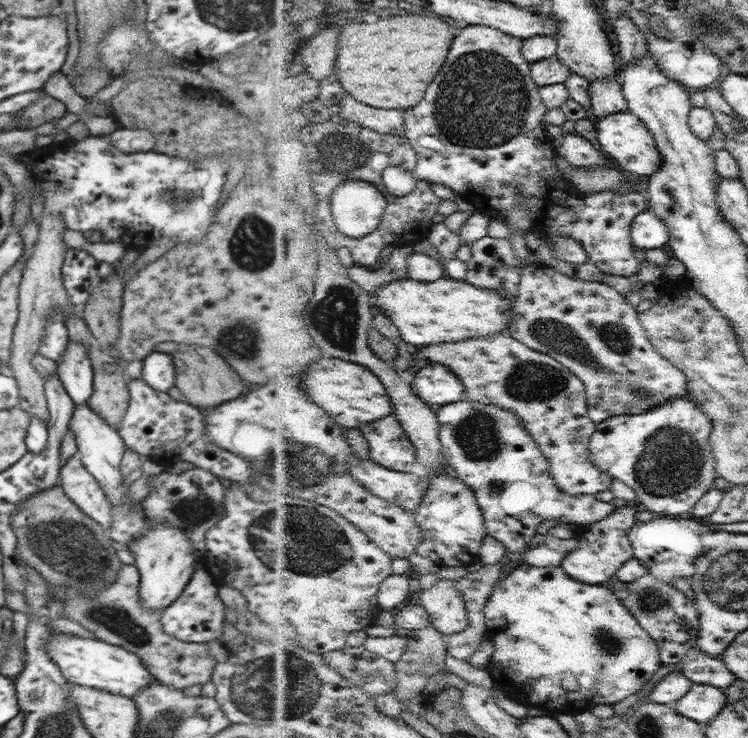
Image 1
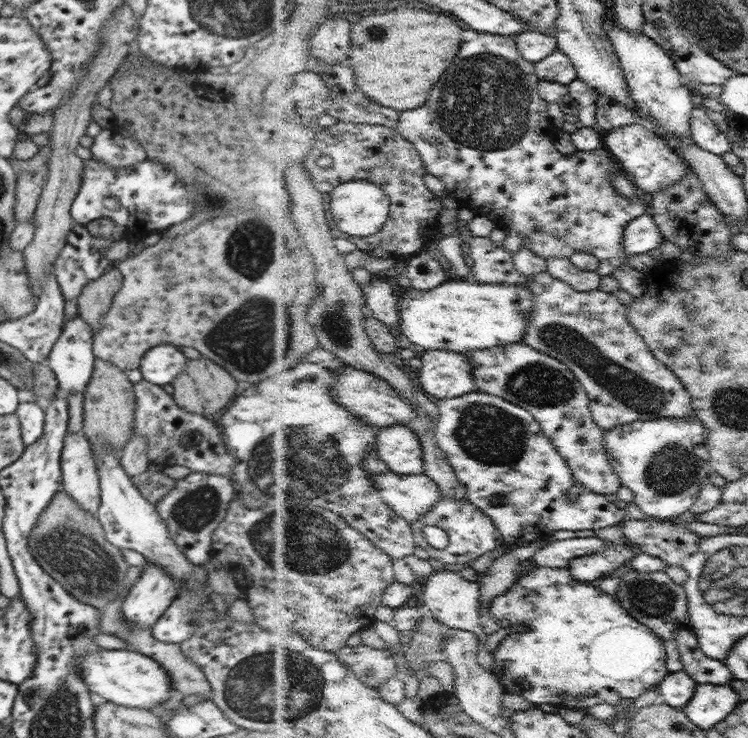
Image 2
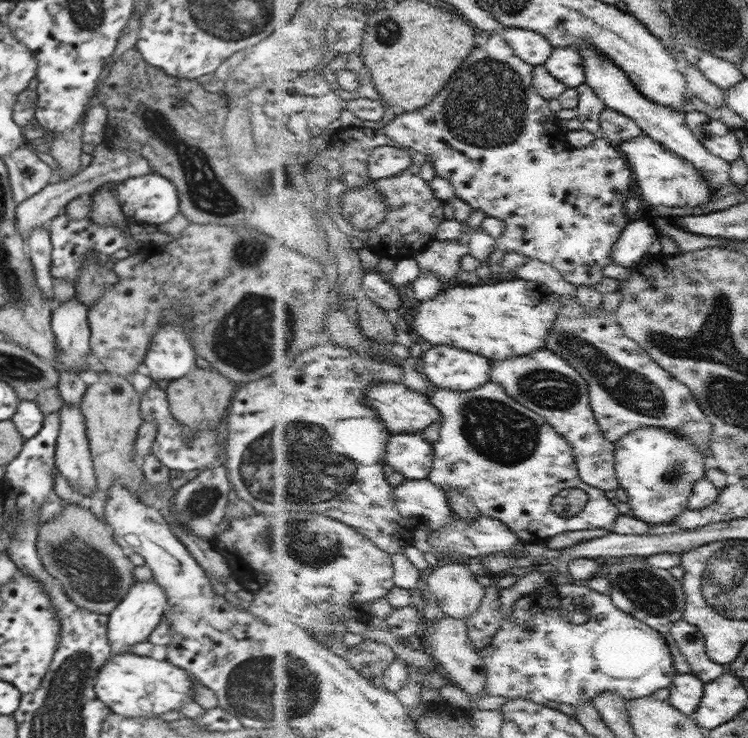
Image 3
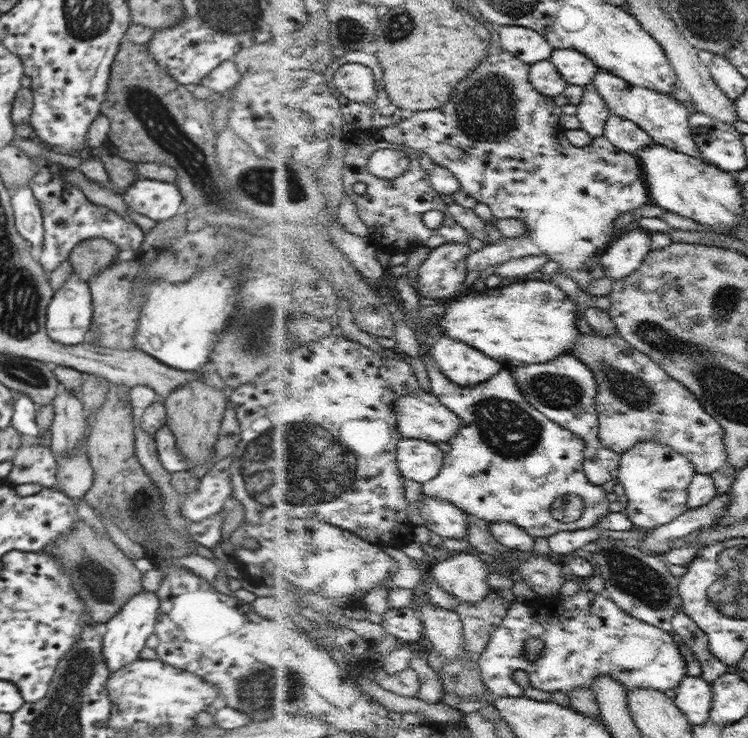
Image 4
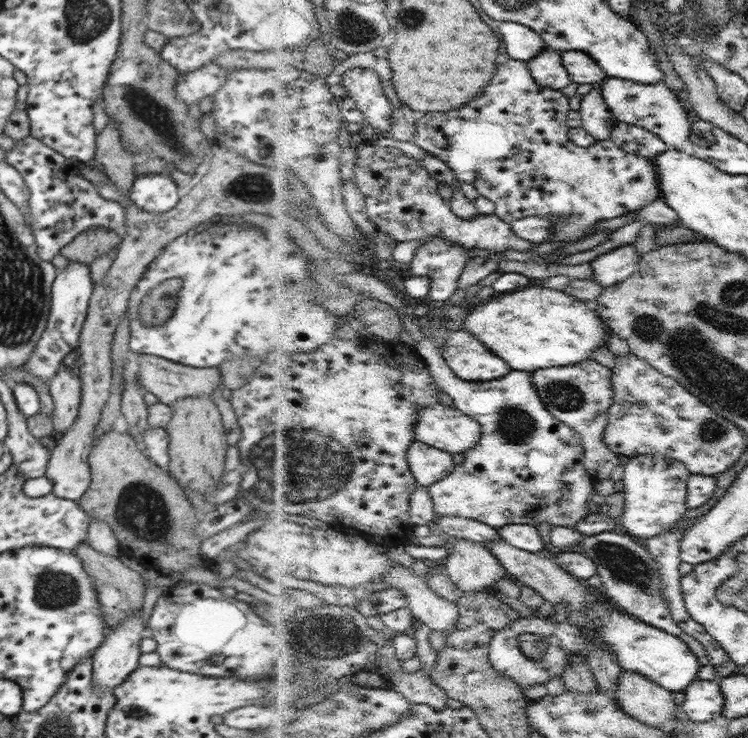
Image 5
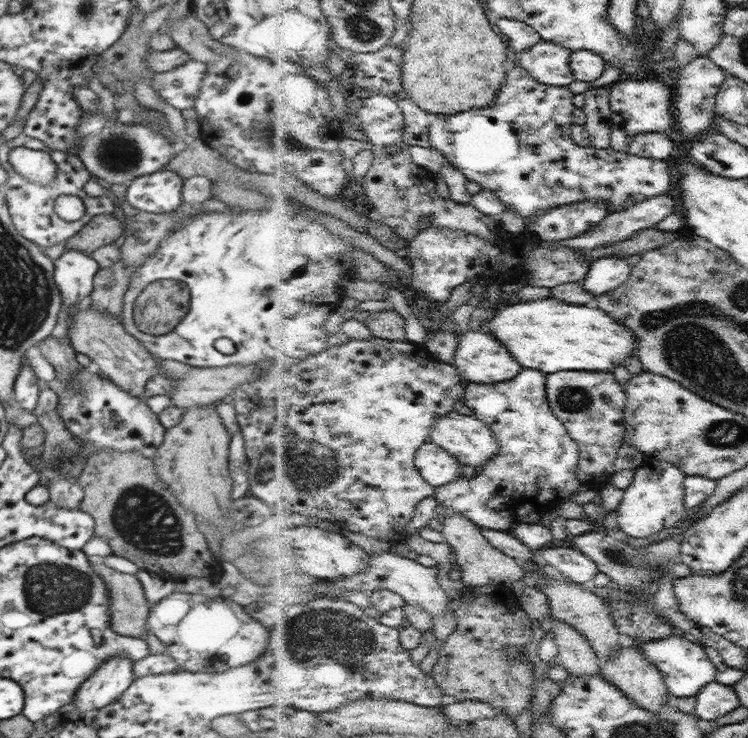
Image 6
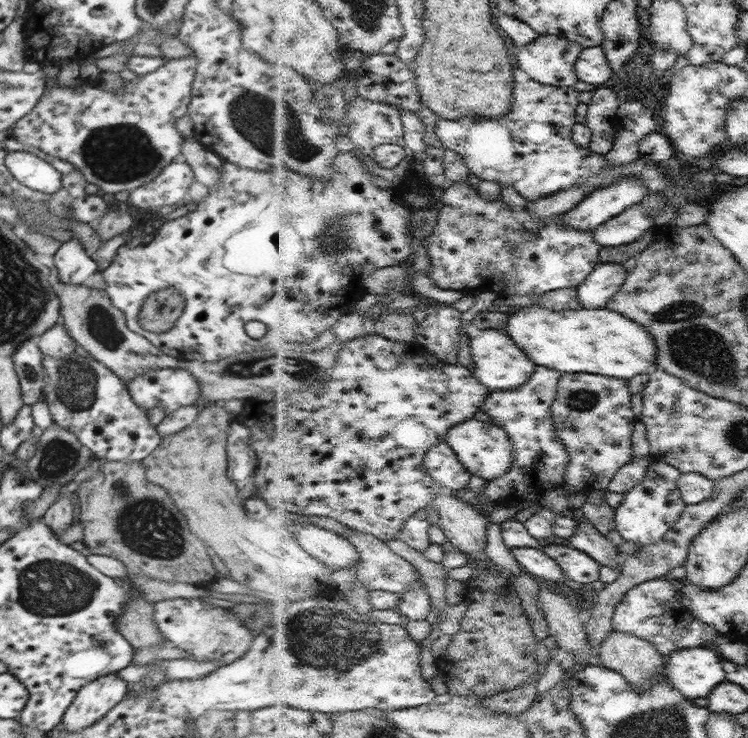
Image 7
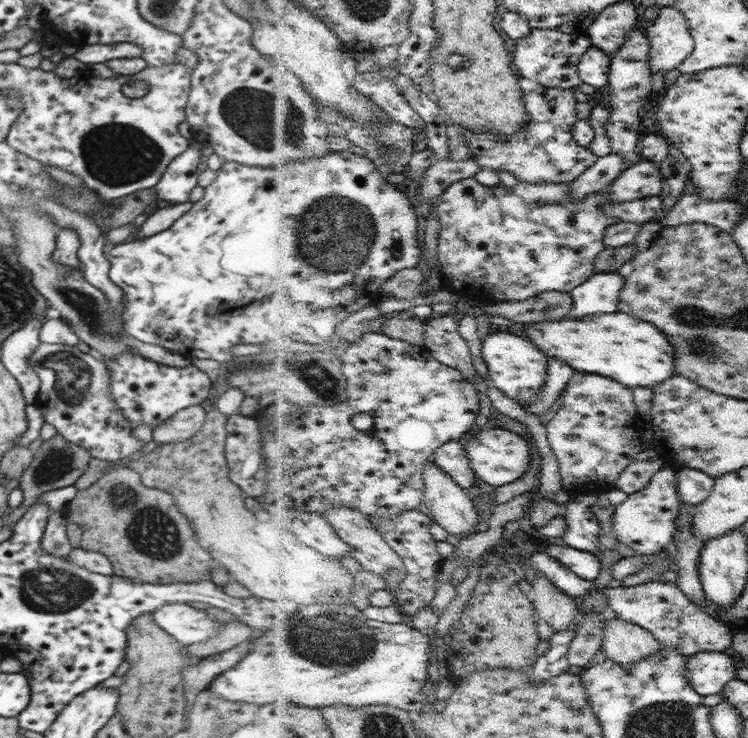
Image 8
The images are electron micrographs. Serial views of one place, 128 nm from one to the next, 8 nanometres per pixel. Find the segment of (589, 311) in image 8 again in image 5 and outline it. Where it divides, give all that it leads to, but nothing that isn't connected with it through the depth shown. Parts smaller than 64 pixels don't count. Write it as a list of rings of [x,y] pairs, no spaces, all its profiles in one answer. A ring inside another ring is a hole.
[[[633,243],[616,247],[592,261],[594,279],[606,289],[626,282],[640,270],[642,257]]]

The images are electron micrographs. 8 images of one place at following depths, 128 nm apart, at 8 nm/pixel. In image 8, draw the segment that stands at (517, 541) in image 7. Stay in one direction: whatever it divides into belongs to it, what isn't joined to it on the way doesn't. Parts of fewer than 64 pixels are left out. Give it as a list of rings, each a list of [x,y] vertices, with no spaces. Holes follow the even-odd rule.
[[[550,544],[546,549],[554,558],[561,560],[566,566],[569,566],[574,572],[577,572],[582,578],[594,581],[600,578],[600,574],[605,571],[602,565],[601,556],[598,554],[582,550],[572,545]]]

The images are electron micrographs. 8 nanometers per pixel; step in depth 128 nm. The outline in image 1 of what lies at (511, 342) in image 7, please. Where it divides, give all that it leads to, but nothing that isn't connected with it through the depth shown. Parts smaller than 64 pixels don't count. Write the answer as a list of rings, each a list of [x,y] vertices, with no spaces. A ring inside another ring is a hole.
[[[430,362],[427,367],[414,372],[419,395],[436,408],[461,401],[467,394],[465,382],[450,365]]]

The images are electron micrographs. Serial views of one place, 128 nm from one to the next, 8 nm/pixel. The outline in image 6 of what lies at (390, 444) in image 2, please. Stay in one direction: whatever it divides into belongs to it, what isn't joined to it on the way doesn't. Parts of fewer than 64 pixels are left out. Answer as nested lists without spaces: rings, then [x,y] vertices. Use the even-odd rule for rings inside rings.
[[[430,441],[418,451],[417,465],[435,487],[458,482],[464,477],[463,462],[442,445]]]

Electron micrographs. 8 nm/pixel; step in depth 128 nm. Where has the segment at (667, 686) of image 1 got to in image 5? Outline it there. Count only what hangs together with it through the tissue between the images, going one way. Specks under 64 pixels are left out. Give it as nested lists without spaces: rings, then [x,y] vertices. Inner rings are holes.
[[[698,678],[685,694],[684,710],[693,721],[708,722],[723,714],[725,700],[720,692],[720,680]]]

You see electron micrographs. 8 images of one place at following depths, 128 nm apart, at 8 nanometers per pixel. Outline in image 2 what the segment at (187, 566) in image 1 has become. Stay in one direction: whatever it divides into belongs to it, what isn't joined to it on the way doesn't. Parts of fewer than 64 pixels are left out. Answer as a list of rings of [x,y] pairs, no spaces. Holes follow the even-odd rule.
[[[149,560],[145,566],[121,604],[122,617],[140,629],[152,628],[180,595],[179,584],[161,566]]]

